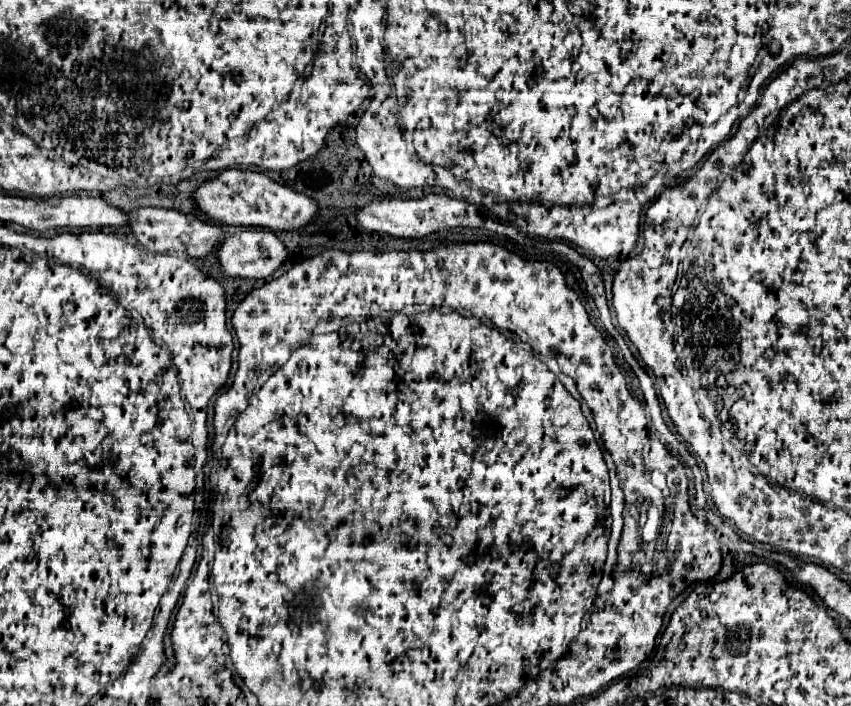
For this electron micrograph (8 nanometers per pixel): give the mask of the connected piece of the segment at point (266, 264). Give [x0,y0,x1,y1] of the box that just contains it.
[214,230,288,278]

